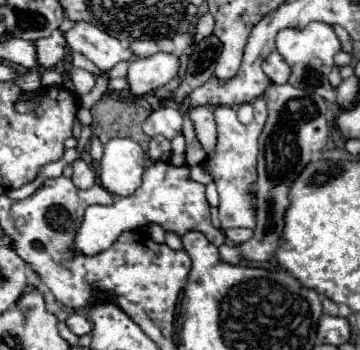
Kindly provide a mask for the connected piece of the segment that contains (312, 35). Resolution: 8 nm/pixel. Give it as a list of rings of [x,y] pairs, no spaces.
[[[315,21],[315,23],[309,23],[301,31],[283,29],[283,31],[277,33],[277,51],[285,57],[285,61],[293,69],[293,73],[289,77],[289,83],[293,87],[299,87],[299,89],[305,89],[305,91],[313,91],[313,93],[321,95],[329,103],[337,101],[337,93],[329,85],[327,75],[329,75],[329,71],[333,67],[333,57],[341,51],[341,41],[337,39],[337,35],[335,35],[331,25]]]

